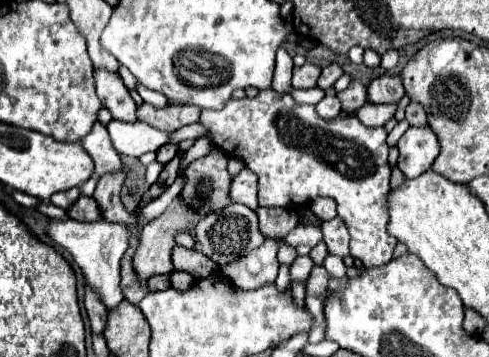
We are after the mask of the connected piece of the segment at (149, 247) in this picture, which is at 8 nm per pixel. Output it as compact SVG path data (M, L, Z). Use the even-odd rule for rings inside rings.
M180 195L174 199L174 203L154 221L144 225L144 231L138 235L138 247L134 251L132 257L132 267L134 273L138 277L140 283L144 283L146 287L146 279L154 277L154 275L162 275L162 273L172 273L174 265L172 265L172 247L176 245L176 233L192 233L194 231L194 223L192 221L200 221L204 215L200 211L194 211L194 207L190 207L190 203L186 203L186 199L182 199Z

